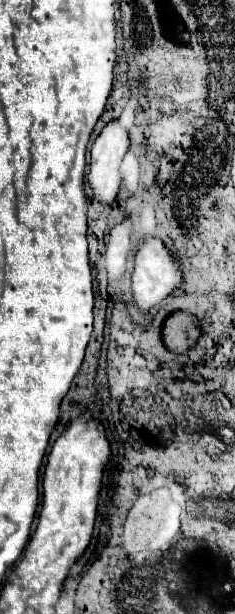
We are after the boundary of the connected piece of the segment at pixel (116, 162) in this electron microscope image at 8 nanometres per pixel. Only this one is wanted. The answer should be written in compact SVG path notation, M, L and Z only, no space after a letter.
M110 122L96 138L90 150L90 172L88 184L94 200L104 206L112 206L120 186L120 162L128 150L128 132L118 124Z

